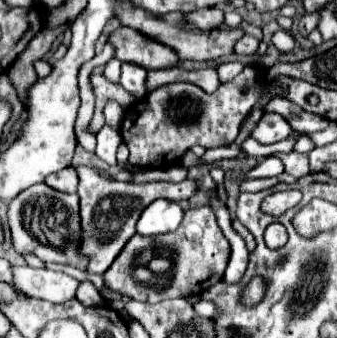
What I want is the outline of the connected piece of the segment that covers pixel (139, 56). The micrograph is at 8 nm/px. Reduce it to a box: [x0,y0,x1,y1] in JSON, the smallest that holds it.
[110,27,180,69]

